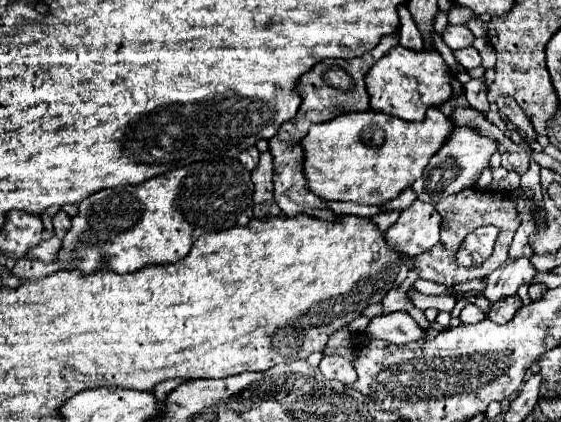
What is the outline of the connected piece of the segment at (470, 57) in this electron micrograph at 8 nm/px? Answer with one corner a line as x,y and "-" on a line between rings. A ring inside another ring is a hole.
468,46
468,48
462,48
462,50
456,50
454,56
456,56
456,60
458,60
464,68
468,68
468,70
480,66
480,62
482,62
482,58
480,58
480,54
478,54
478,50
476,50
474,46

